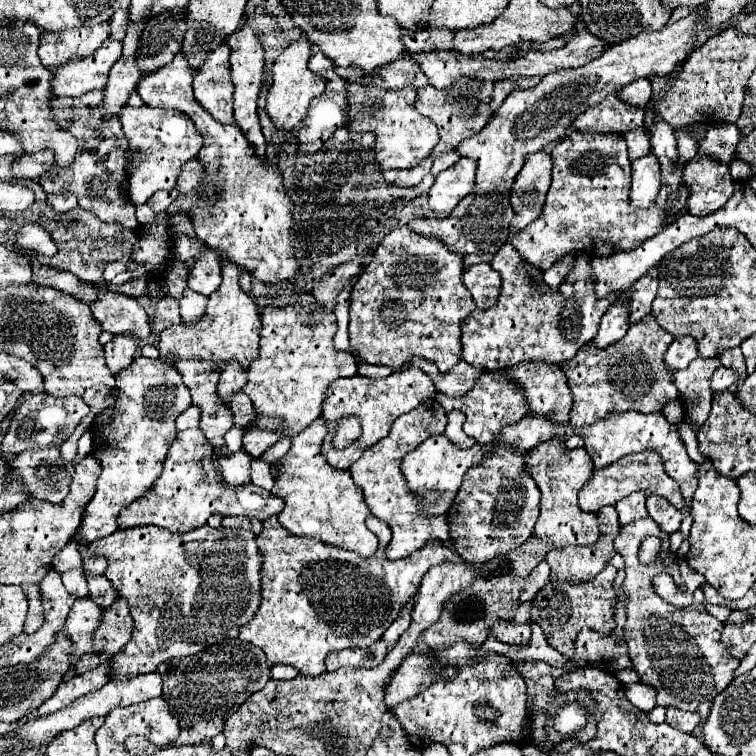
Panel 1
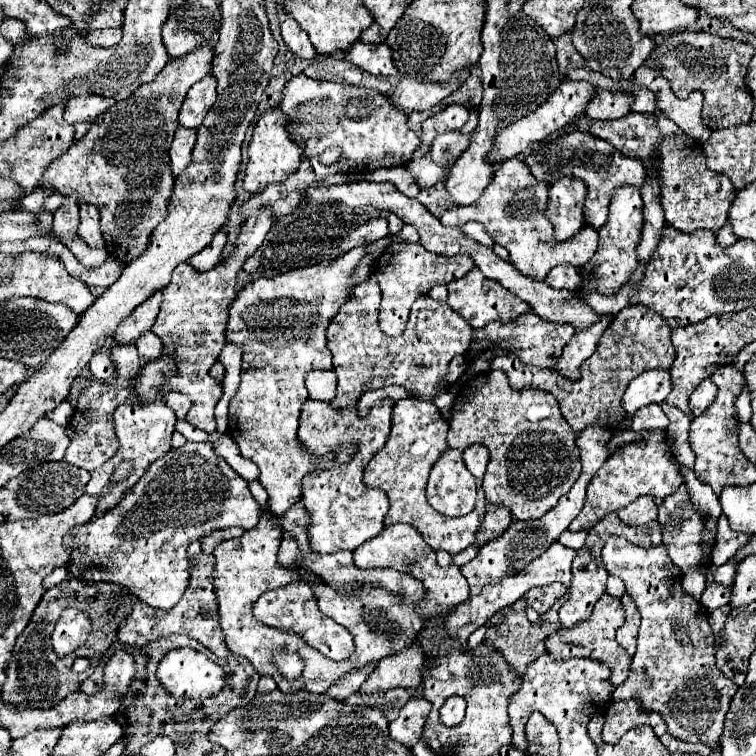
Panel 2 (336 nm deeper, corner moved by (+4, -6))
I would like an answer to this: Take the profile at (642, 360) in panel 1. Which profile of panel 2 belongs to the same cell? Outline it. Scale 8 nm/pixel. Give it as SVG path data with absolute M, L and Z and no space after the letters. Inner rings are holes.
M631 305L625 307L605 329L605 333L597 343L595 353L581 365L581 375L577 381L563 381L551 369L521 365L521 361L517 361L513 353L505 357L495 357L491 361L491 369L505 371L509 375L509 383L513 389L535 387L553 393L555 399L559 401L565 421L579 435L587 425L601 425L615 429L625 419L621 397L629 381L647 369L671 369L673 357L675 349L671 345L671 327L667 325L667 321L645 305Z

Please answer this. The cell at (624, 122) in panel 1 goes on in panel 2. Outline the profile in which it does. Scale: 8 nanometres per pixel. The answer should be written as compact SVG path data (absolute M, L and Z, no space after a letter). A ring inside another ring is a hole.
M627 113L625 117L615 119L615 121L593 121L589 133L595 135L595 137L599 137L599 139L609 141L625 157L641 159L641 161L645 161L647 169L655 169L657 179L659 179L659 185L661 185L661 189L659 189L661 207L663 207L663 213L665 213L665 219L667 219L669 225L673 225L675 229L679 229L683 233L693 233L697 229L719 231L725 225L727 215L729 215L729 205L733 203L733 197L737 195L735 187L731 185L729 177L707 169L705 155L703 155L701 145L697 141L693 141L691 137L687 137L685 133L681 133L681 129L673 121L669 121L665 115L661 115L661 113L659 115ZM653 157L655 157L655 167L651 167L651 163L649 163Z

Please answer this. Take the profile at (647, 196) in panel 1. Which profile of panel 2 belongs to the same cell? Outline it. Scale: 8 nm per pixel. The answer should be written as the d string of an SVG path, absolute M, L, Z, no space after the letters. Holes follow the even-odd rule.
M623 185L615 191L611 205L609 205L609 223L599 229L599 249L591 257L589 263L585 263L579 273L585 277L581 281L581 289L585 293L601 293L601 295L613 295L625 285L631 277L631 273L637 269L637 245L641 239L641 229L643 229L643 199L639 189Z

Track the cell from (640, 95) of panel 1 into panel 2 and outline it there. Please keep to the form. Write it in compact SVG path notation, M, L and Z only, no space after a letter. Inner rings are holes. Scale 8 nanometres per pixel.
M597 89L593 101L589 101L589 109L585 111L589 119L619 119L627 115L631 109L633 97L627 93L611 93L605 89Z

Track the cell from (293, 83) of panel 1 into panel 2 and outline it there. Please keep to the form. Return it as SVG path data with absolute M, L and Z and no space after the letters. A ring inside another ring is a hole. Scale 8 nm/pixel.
M269 109L255 125L253 139L249 143L249 163L243 179L243 189L251 195L261 193L271 183L283 183L291 173L299 169L301 163L301 147L289 139L289 131L285 129L285 115L281 109Z

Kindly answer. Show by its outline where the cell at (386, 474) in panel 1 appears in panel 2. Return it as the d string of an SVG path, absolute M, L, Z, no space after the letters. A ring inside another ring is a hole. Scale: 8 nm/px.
M415 397L397 401L393 405L391 437L387 439L385 447L365 467L363 483L367 487L377 487L387 493L389 511L385 517L385 527L395 525L395 523L409 523L411 527L415 527L421 533L421 537L433 551L447 551L447 553L455 555L475 543L475 535L481 525L487 499L485 499L485 493L483 493L481 481L479 481L477 505L465 517L449 519L449 517L437 513L427 503L427 497L425 497L425 485L429 479L427 475L429 475L431 467L435 465L435 461L447 449L447 441L445 441L447 431L449 431L449 423L441 417L439 409L431 401L421 401Z

